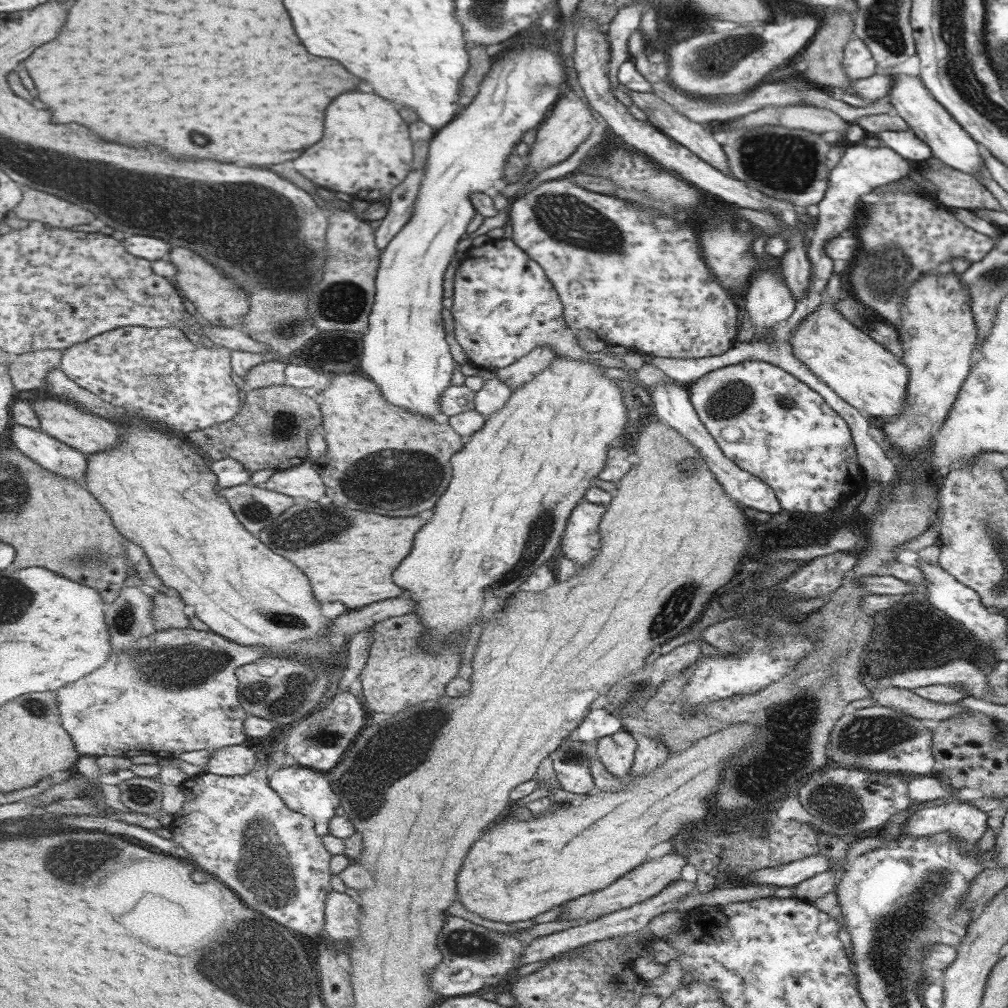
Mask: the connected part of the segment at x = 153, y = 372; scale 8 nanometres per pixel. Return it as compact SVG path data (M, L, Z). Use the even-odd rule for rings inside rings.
M128 326L123 328L116 328L116 330L105 332L100 336L94 337L87 342L76 344L71 348L63 350L64 357L61 361L60 368L63 372L72 378L77 384L80 384L83 388L90 390L100 396L103 400L113 403L117 408L123 409L129 416L141 417L153 421L157 426L161 426L163 429L167 429L175 434L181 434L187 436L188 433L193 431L200 431L208 429L213 425L219 425L230 421L235 418L242 409L241 401L243 400L243 391L240 389L235 380L233 380L232 370L232 350L226 347L217 346L209 347L201 345L201 343L191 342L187 338L187 334L179 327L166 326L165 328L147 328L141 326Z

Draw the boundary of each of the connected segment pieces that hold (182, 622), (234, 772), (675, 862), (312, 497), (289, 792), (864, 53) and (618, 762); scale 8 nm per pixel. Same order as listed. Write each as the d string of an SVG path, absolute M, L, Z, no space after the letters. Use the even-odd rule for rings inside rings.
M153 593L152 617L156 630L189 628L187 604L181 596L167 596L165 593Z
M250 743L218 749L209 761L205 772L221 776L245 776L258 770L259 758Z
M674 850L651 861L641 864L627 874L620 876L615 882L608 884L607 887L600 891L590 892L588 895L579 896L571 899L567 903L561 905L560 920L583 920L589 922L598 919L604 914L618 911L622 908L633 906L634 904L651 899L652 896L659 894L668 886L678 879L678 870L685 865L686 859L680 854L680 850Z
M303 461L276 472L265 483L267 489L283 493L297 500L317 502L327 495L328 488L315 464Z
M293 765L292 767L279 768L270 776L271 786L281 795L294 812L305 814L316 822L317 834L327 836L331 832L331 821L337 817L337 806L341 805L341 797L335 792L327 772L309 767Z
M854 36L844 44L842 67L850 80L869 78L877 72L870 50L862 40Z
M625 730L604 736L596 742L596 758L614 776L623 778L627 776L633 753L637 743L633 740L634 734Z

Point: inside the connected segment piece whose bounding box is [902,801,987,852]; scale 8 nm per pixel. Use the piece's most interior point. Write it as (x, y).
(966, 822)

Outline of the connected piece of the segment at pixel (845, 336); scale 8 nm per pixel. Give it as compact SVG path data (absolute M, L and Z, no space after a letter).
M839 265L829 276L825 286L827 302L819 305L791 332L789 345L792 355L800 360L819 380L822 380L837 396L866 416L883 420L897 418L905 412L907 396L907 365L895 362L893 353L879 342L875 342L867 333L860 330L841 316L833 304L839 300L839 274L843 272Z

